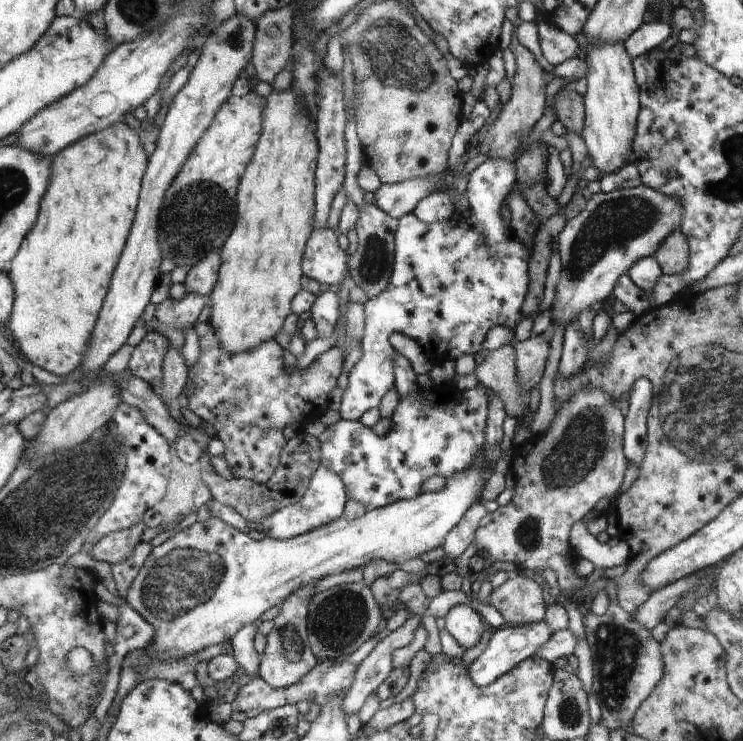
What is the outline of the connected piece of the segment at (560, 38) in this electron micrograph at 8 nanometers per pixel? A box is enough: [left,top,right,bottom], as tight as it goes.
[537,19,580,66]

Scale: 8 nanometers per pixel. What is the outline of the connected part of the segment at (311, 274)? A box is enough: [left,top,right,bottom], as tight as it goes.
[301,226,347,291]

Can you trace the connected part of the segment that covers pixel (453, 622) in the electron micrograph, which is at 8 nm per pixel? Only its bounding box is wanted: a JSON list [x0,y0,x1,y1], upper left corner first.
[445,604,487,651]

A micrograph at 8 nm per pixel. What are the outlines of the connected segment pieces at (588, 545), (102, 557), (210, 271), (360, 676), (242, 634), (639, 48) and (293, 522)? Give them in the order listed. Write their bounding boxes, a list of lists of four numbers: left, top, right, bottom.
[[570,520,630,568],[91,526,144,566],[183,250,221,297],[345,612,423,717],[230,623,260,677],[624,21,672,58],[262,466,348,539]]

